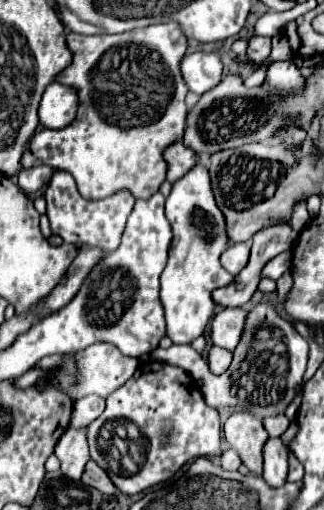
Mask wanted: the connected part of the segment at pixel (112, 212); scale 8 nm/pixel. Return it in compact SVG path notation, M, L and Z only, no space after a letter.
M56 170L46 192L46 214L50 220L52 234L58 234L64 242L70 244L84 244L84 246L100 246L106 252L116 250L120 246L120 236L124 232L126 218L130 210L134 208L136 198L128 190L118 190L118 194L112 194L106 198L106 202L88 202L78 194L76 182L72 174L66 174L64 170Z

